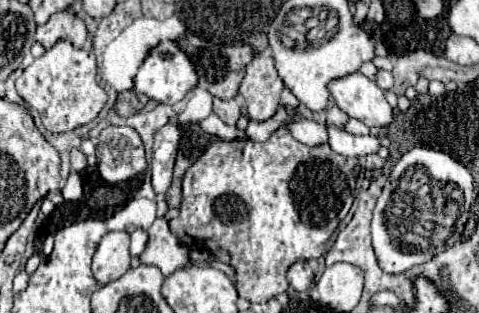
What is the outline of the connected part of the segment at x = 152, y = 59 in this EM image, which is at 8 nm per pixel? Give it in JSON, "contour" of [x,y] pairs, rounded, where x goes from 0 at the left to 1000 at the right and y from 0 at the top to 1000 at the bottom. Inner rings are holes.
{"contour":[[[344,128],[336,141],[328,141],[328,153],[319,153],[319,166],[311,166],[311,179],[294,204],[294,217],[282,243],[282,262],[278,262],[278,288],[286,300],[303,300],[307,313],[315,313],[332,332],[365,332],[365,326],[382,319],[382,307],[403,275],[411,275],[407,217],[399,211],[390,173],[382,160],[374,160],[370,141],[357,134],[357,128]]]}

